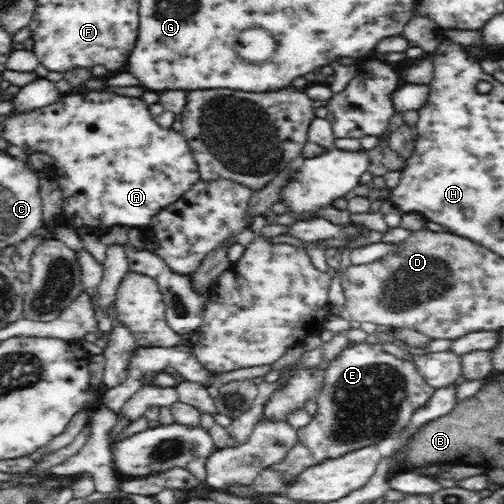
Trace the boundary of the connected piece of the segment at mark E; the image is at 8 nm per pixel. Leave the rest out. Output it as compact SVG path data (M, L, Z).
M380 342L348 346L330 361L323 374L324 384L316 396L317 410L312 415L312 419L305 426L296 428L296 444L288 450L288 454L280 462L266 466L280 472L284 484L292 483L292 480L296 480L296 476L312 465L335 459L356 449L378 444L380 440L400 432L410 422L415 410L424 406L435 390L434 387L426 384L423 376L416 371L415 365L408 360L398 359L384 352Z

